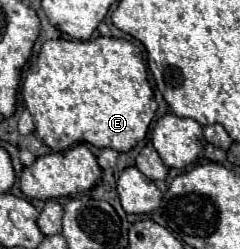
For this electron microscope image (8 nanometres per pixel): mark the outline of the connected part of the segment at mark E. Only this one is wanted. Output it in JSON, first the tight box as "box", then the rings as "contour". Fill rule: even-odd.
{"box":[22,37,156,153],"contour":[[[116,37],[46,41],[22,83],[22,99],[34,117],[36,135],[52,151],[90,143],[126,153],[146,137],[156,113],[140,49]]]}

